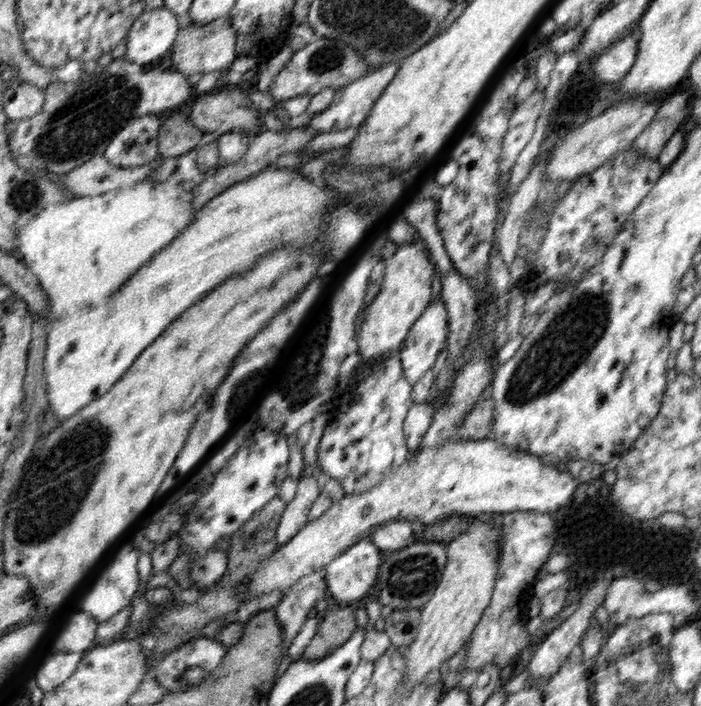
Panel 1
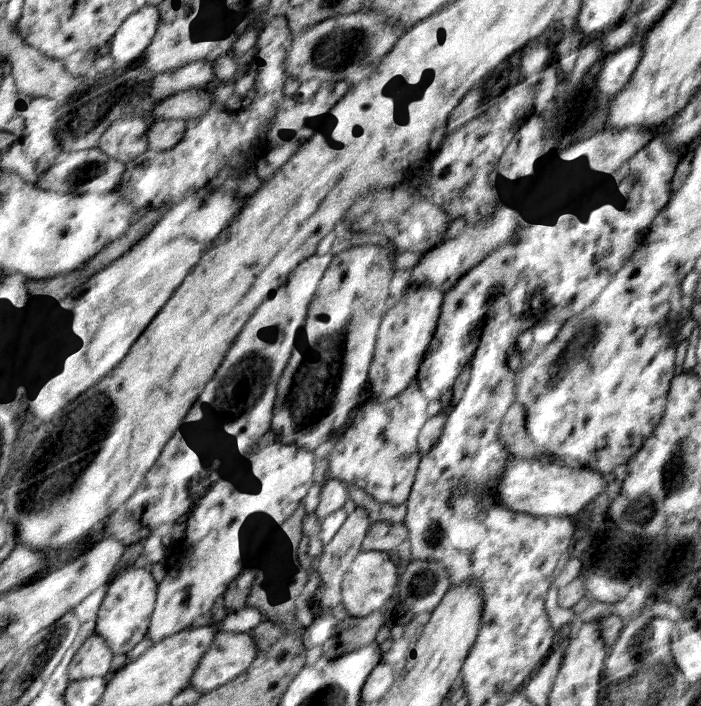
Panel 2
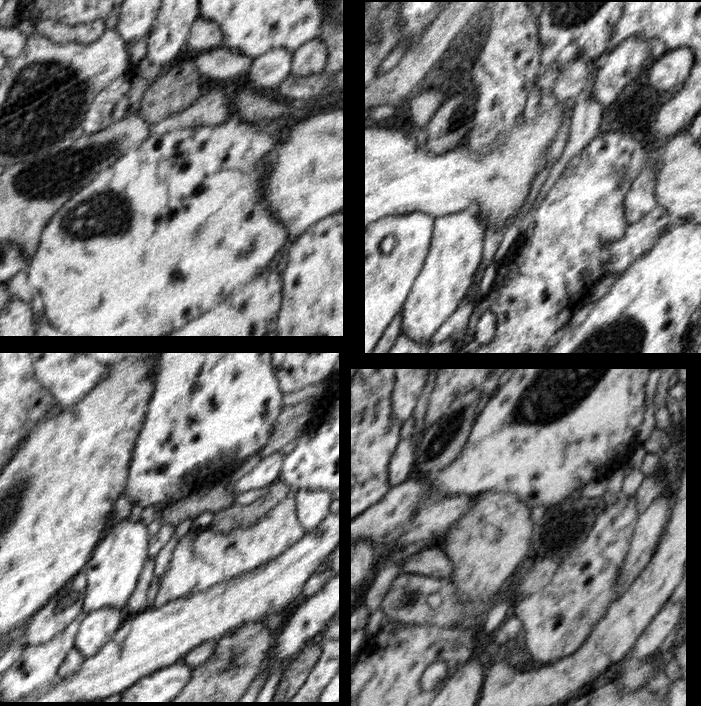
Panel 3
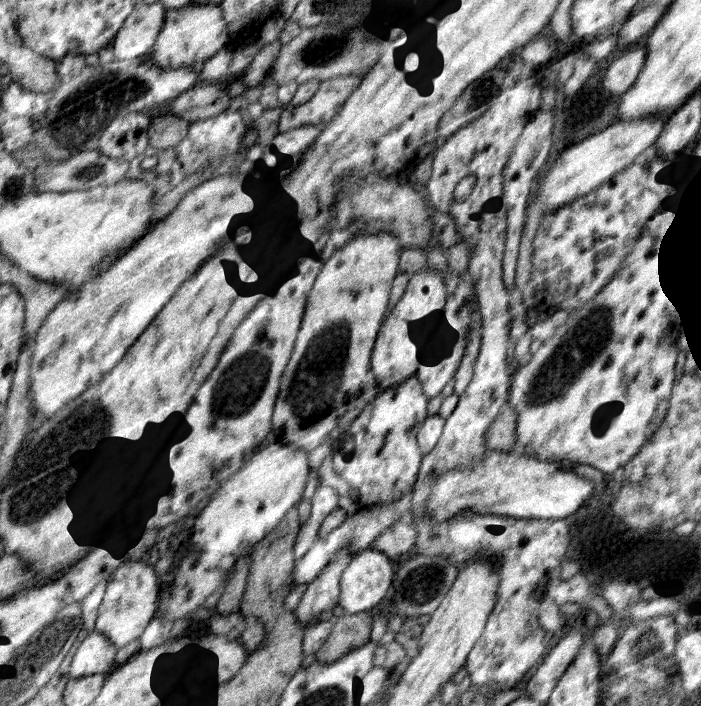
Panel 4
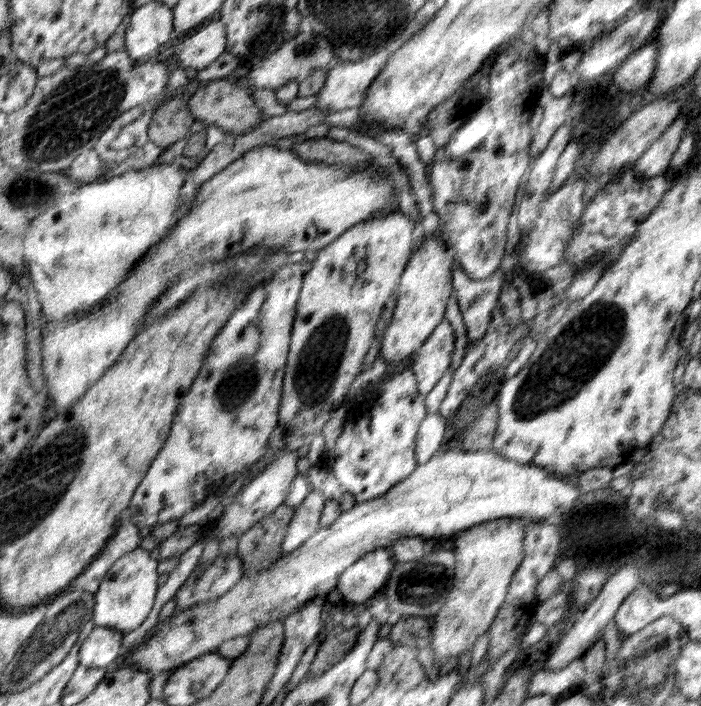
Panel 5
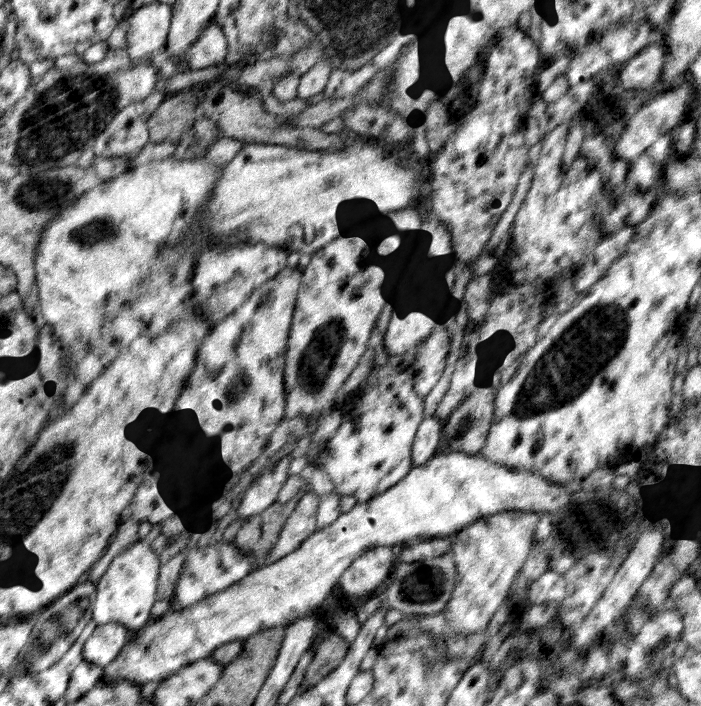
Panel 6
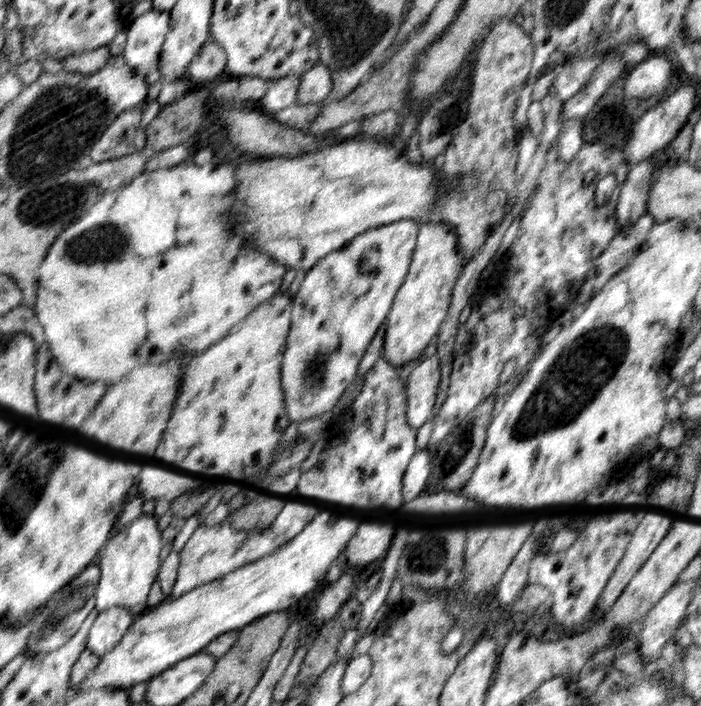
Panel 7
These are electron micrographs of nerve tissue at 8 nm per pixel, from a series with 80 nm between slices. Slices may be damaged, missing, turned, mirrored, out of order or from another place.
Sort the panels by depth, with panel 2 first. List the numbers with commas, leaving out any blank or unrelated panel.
2, 4, 1, 5, 6, 7, 3

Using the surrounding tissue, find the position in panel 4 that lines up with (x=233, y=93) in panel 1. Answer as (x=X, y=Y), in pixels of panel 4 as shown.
(x=222, y=84)

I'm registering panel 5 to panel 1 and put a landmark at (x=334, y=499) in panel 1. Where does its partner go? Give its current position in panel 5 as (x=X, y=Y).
(x=347, y=509)

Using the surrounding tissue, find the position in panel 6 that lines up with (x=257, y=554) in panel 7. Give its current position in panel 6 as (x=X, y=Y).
(x=255, y=569)

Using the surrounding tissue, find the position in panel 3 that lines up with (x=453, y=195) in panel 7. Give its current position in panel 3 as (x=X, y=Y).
(x=468, y=188)

